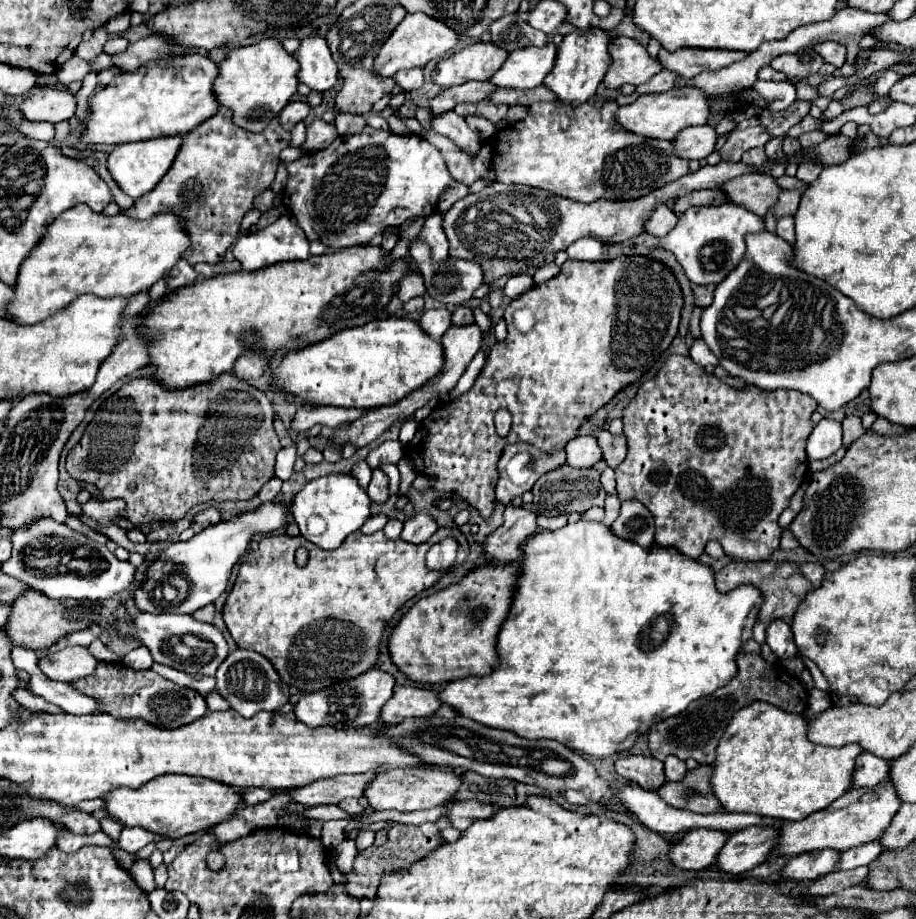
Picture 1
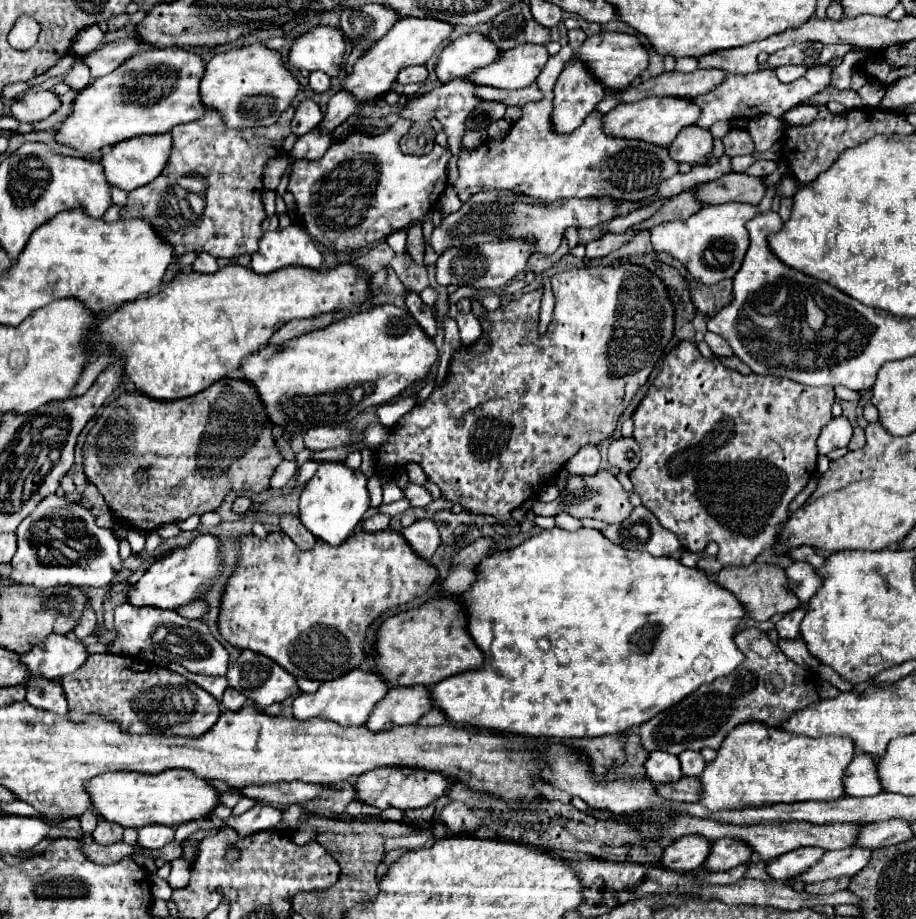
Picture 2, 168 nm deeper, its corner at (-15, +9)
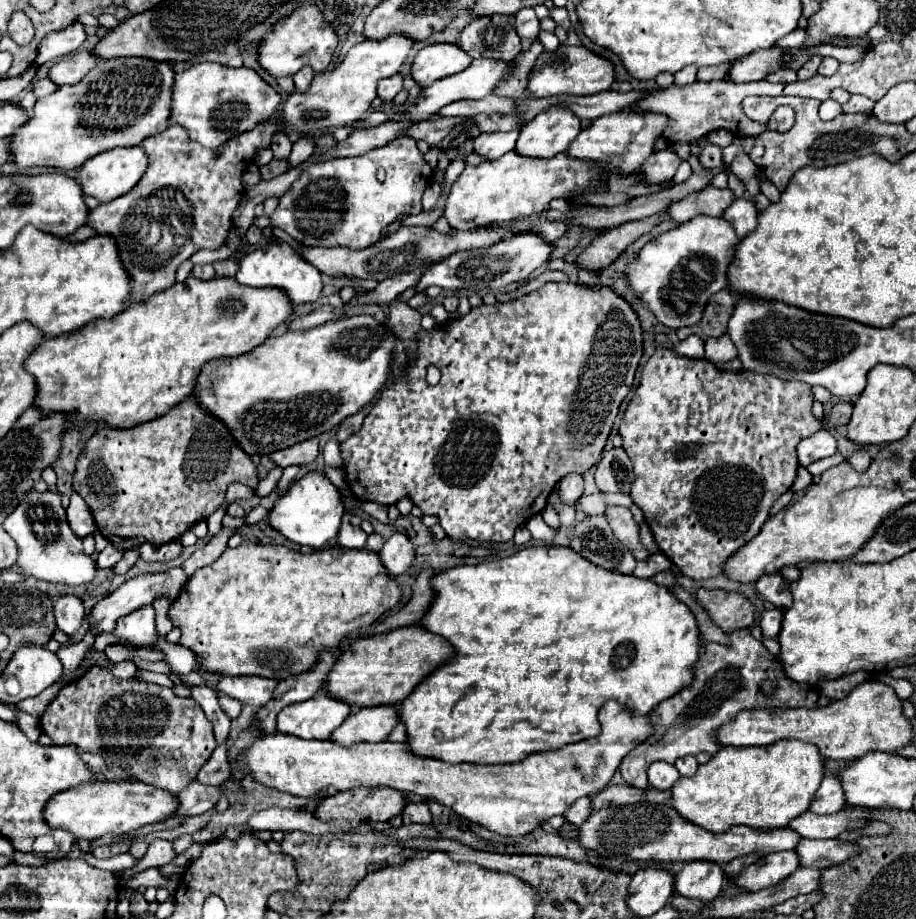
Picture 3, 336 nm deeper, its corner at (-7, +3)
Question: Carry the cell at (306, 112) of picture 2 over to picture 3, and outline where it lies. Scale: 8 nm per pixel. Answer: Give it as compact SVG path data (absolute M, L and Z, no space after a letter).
M276 132L272 136L272 146L270 148L272 148L276 160L284 160L284 158L288 158L288 154L292 150L292 142L284 132Z

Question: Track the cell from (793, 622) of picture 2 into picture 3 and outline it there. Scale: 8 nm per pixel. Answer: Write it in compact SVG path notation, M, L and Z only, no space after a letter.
M780 608L762 610L760 612L760 628L762 628L764 638L776 638L782 628L782 610Z

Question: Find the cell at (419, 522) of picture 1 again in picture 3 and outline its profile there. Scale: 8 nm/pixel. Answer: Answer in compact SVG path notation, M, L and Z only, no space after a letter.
M392 534L382 550L378 552L382 566L386 566L386 574L400 576L406 572L414 560L414 546L410 544L410 538L404 534Z

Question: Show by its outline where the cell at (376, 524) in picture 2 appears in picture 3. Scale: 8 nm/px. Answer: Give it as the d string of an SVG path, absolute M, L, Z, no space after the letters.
M348 518L342 520L340 534L338 534L338 546L348 548L348 550L362 550L366 544L366 538L368 534L360 526L352 526Z

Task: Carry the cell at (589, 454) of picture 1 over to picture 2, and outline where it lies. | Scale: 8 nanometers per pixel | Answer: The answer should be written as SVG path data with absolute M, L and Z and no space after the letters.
M590 444L586 448L580 448L576 456L566 464L570 474L596 474L600 470L600 448L596 444Z

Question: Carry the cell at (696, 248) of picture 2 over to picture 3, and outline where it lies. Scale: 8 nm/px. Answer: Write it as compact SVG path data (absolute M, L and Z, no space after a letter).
M696 216L644 244L638 256L624 270L628 288L662 326L670 330L696 326L702 320L710 296L726 286L726 270L734 256L732 246L736 244L738 236L724 218Z

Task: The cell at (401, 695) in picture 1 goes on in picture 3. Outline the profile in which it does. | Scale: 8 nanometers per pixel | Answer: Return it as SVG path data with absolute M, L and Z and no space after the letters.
M394 706L360 708L354 714L348 714L348 718L330 734L330 740L338 746L382 742L398 722L400 720Z

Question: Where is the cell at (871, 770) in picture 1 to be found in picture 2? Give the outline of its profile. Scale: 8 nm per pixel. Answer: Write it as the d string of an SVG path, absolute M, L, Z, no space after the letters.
M864 752L854 756L844 776L844 786L848 796L876 796L884 792L884 788L880 786L876 764L878 762Z

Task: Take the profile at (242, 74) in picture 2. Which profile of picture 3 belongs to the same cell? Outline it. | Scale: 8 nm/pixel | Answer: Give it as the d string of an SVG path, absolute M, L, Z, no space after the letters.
M194 64L188 70L176 74L176 82L172 84L172 122L186 128L188 136L194 142L200 142L206 148L218 148L232 136L238 136L246 130L252 130L262 120L270 118L280 106L280 96L274 88L270 88L254 70L248 68L226 68L222 64Z

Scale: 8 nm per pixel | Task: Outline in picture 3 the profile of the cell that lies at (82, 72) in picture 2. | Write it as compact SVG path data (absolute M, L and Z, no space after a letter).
M42 78L42 80L38 80L36 84L34 84L34 96L36 98L42 98L42 96L48 96L48 94L52 94L54 90L56 90L58 86L56 84L52 84L52 80L48 80L48 78Z

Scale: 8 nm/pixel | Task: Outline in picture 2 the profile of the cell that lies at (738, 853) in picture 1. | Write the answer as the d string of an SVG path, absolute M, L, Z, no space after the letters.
M720 838L712 844L712 852L708 856L708 860L704 862L704 868L712 870L712 872L722 872L722 870L730 870L736 868L744 862L750 862L754 856L752 848L748 848L748 844L744 844L742 840L736 838Z

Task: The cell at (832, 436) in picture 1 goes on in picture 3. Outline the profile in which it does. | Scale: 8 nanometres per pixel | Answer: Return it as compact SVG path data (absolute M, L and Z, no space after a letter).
M818 430L816 434L804 438L798 446L798 462L800 466L810 466L816 460L828 458L836 452L836 438L828 430Z

